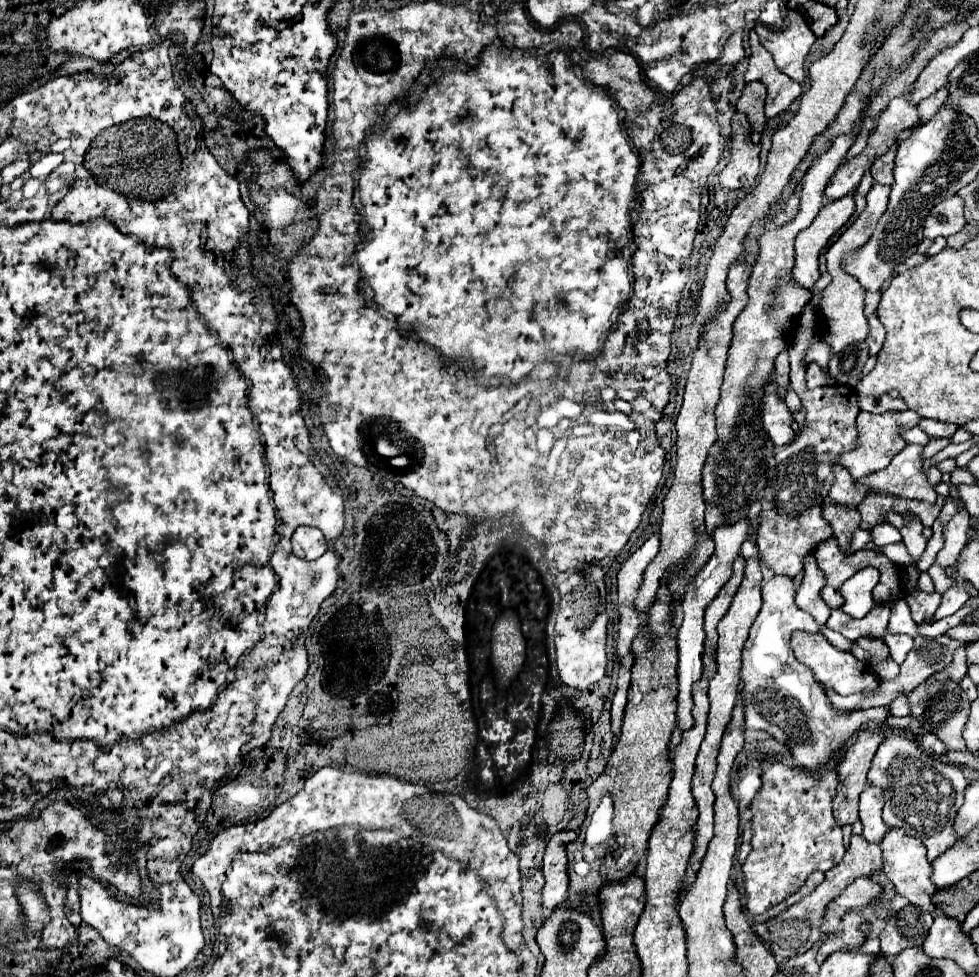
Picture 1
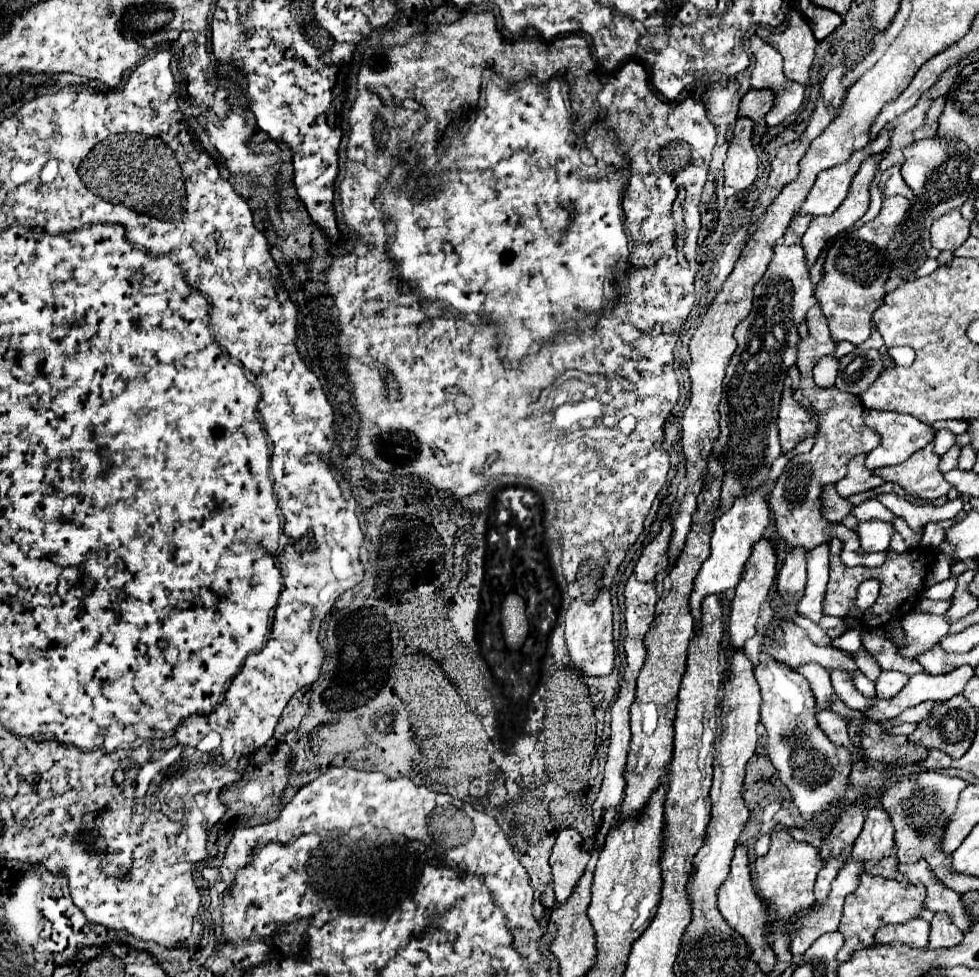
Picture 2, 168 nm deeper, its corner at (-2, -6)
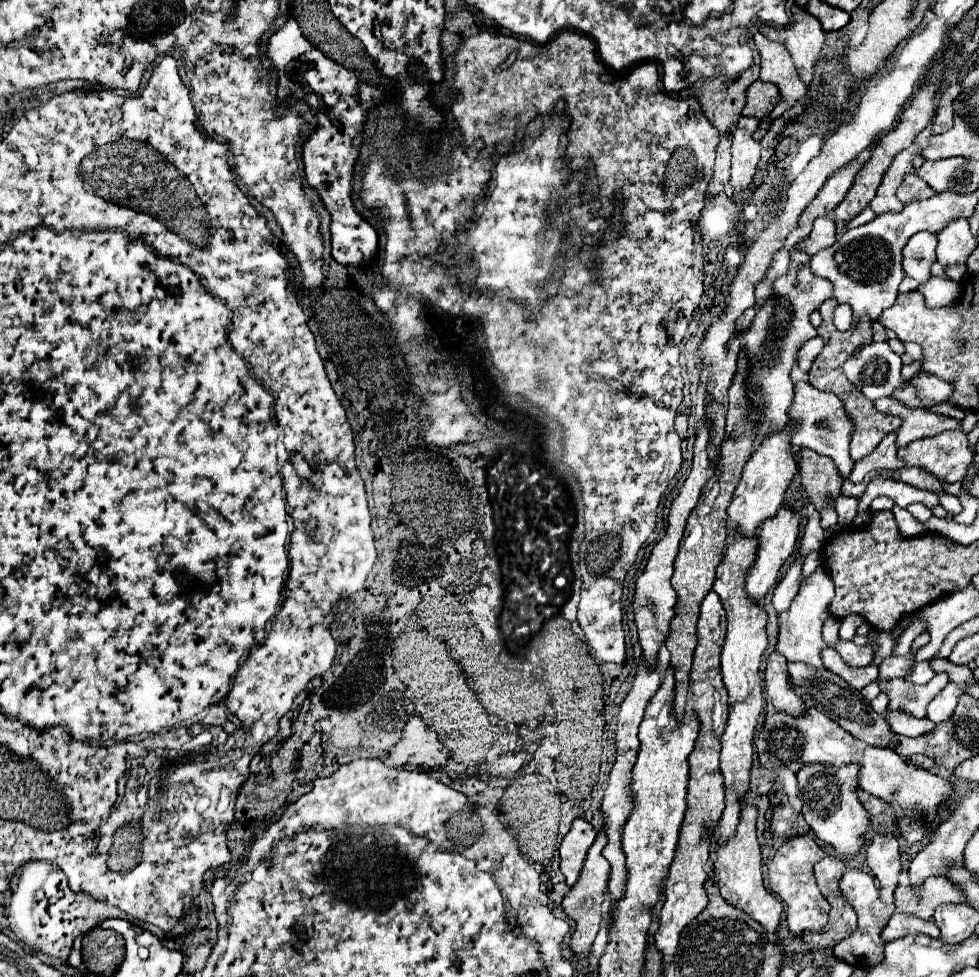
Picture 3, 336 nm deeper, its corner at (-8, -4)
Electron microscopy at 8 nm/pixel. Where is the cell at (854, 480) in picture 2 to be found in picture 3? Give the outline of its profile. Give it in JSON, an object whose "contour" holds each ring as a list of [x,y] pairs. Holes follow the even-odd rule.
{"contour":[[[897,432],[887,434],[887,436],[881,440],[881,444],[879,444],[871,454],[863,456],[863,458],[855,464],[849,480],[857,484],[857,482],[861,482],[871,470],[879,470],[879,468],[897,470],[897,468],[903,468],[905,464],[903,464],[903,460],[897,456],[895,440],[897,440]]]}

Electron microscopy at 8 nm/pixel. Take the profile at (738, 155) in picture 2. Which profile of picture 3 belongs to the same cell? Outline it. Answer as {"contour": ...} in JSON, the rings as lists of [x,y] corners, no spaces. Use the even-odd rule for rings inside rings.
{"contour":[[[741,116],[737,122],[737,130],[733,134],[731,146],[731,186],[747,188],[753,180],[755,168],[759,164],[759,142],[753,140],[753,132],[757,130],[759,120]]]}

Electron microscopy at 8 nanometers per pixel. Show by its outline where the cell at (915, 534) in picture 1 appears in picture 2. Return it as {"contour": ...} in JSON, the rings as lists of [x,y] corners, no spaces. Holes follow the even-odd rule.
{"contour":[[[887,494],[885,498],[877,498],[877,500],[883,502],[895,516],[903,518],[913,532],[921,532],[927,522],[941,522],[945,518],[955,518],[963,508],[961,496],[957,496],[955,500],[949,500],[943,506],[931,506],[931,504],[915,506],[895,494]]]}

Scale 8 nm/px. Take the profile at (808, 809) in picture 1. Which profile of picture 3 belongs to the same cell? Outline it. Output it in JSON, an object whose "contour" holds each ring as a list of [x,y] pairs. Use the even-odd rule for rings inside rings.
{"contour":[[[797,836],[795,840],[785,842],[769,864],[769,870],[767,870],[769,888],[783,902],[787,924],[793,934],[801,934],[805,930],[821,930],[827,924],[829,904],[821,896],[813,876],[813,866],[823,858],[825,858],[825,852],[817,846],[815,840],[811,840],[809,836]]]}

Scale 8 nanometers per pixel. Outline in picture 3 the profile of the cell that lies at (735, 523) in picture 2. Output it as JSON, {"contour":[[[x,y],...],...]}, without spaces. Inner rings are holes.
{"contour":[[[791,424],[779,432],[771,432],[769,436],[763,438],[759,448],[751,454],[749,462],[743,468],[741,482],[735,488],[733,502],[727,510],[729,536],[733,536],[735,532],[741,532],[743,536],[753,536],[757,528],[763,524],[763,520],[767,520],[767,516],[775,516],[775,512],[783,504],[785,490],[797,472],[797,458],[791,452],[791,434],[793,434]]]}

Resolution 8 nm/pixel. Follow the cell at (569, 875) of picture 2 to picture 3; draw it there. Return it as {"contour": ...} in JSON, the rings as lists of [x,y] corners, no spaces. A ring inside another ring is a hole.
{"contour":[[[577,818],[571,824],[571,830],[565,834],[559,852],[561,852],[561,872],[565,874],[569,886],[577,882],[585,862],[585,854],[593,844],[595,836],[597,836],[595,828],[585,818]]]}

